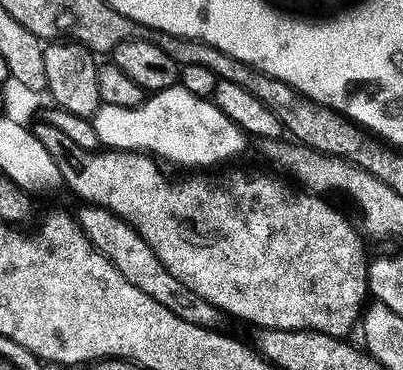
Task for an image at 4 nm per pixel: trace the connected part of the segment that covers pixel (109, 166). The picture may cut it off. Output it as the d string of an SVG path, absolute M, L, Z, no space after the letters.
M44 122L37 124L33 128L34 134L41 142L41 146L45 146L45 150L49 150L53 162L57 162L57 170L61 170L64 185L68 189L71 187L83 199L84 205L109 210L114 216L119 216L125 223L135 227L137 234L141 234L141 238L145 238L145 242L149 242L149 246L157 254L157 258L161 258L161 262L169 270L169 274L173 274L173 278L177 278L177 282L185 282L185 286L189 286L197 294L201 294L201 298L208 300L212 306L219 309L220 313L227 315L228 312L229 315L236 316L237 319L244 320L247 324L256 324L256 329L259 330L272 328L282 332L320 332L326 336L340 338L350 337L349 334L354 328L356 331L369 300L369 259L367 260L367 252L363 249L364 237L356 225L355 229L337 209L330 208L323 200L318 200L315 194L308 194L306 191L303 191L304 193L294 192L290 188L290 186L292 187L290 183L282 184L278 180L278 178L280 179L278 175L275 175L276 177L246 176L243 172L235 172L232 176L225 177L224 180L210 180L207 177L210 175L197 174L194 175L197 177L185 181L184 184L167 184L166 178L163 177L162 170L164 171L164 169L152 157L145 156L140 152L112 152L110 150L90 152L75 145L72 139L61 134L61 131L54 129L53 126Z

